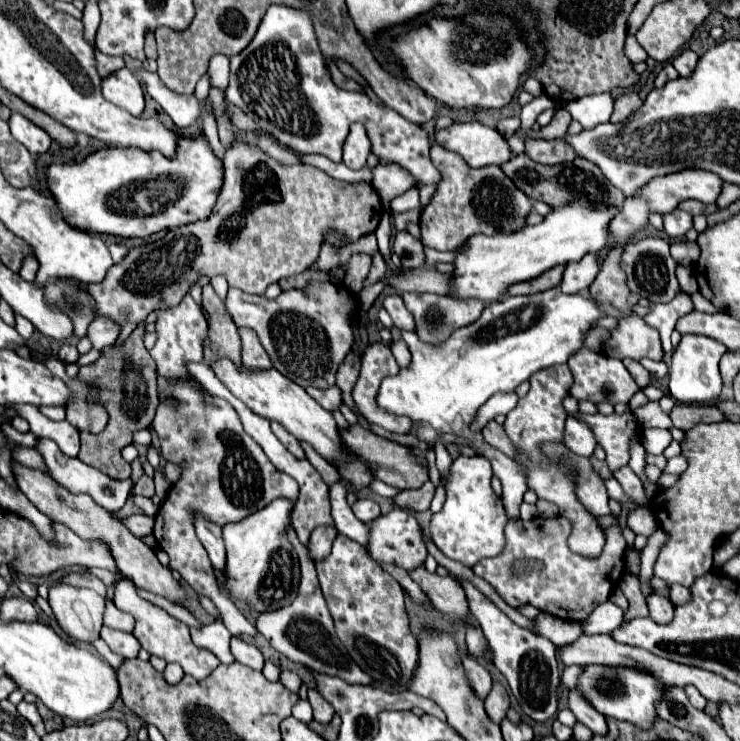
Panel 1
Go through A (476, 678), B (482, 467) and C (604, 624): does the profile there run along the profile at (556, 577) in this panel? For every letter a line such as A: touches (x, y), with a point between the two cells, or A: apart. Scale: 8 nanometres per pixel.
A: apart
B: touches (501, 549)
C: touches (595, 609)

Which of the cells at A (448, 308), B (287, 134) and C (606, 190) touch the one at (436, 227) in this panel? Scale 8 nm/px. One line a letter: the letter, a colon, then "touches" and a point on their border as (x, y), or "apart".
A: apart
B: touches (434, 165)
C: touches (519, 187)

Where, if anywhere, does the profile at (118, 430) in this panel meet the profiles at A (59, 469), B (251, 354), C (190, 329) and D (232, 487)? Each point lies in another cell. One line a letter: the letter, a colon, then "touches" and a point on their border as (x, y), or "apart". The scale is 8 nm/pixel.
A: touches (96, 468)
B: apart
C: touches (155, 363)
D: touches (154, 415)

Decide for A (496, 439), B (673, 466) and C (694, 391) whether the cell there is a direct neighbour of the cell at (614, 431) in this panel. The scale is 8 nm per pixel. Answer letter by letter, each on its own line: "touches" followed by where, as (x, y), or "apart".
A: apart
B: apart
C: apart

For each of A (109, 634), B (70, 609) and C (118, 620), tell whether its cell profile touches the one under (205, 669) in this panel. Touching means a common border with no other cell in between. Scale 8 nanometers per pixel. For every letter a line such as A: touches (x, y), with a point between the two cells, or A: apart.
A: touches (137, 639)
B: touches (114, 591)
C: touches (126, 613)

